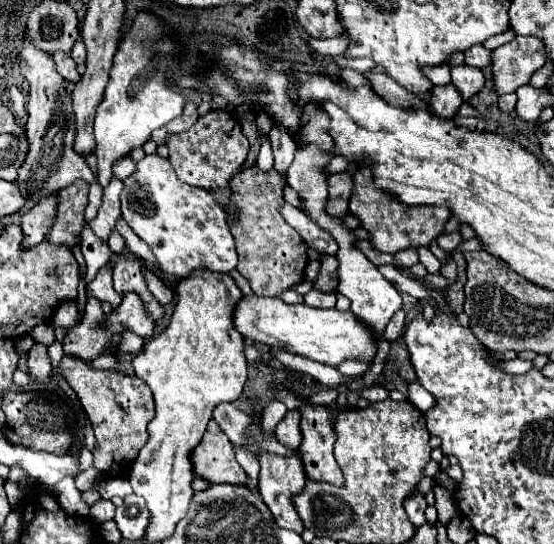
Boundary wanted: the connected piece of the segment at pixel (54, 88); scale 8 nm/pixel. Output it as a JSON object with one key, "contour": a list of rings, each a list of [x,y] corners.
{"contour":[[[23,42],[23,50],[19,56],[21,64],[21,74],[31,86],[31,94],[27,100],[27,124],[25,124],[25,134],[29,138],[29,154],[25,162],[21,164],[21,170],[17,170],[17,186],[21,190],[21,196],[29,202],[39,202],[45,196],[57,194],[65,186],[69,186],[73,180],[83,178],[89,184],[95,184],[95,174],[87,166],[87,162],[75,154],[73,150],[73,110],[71,110],[71,98],[67,88],[63,86],[63,78],[55,70],[53,56],[49,52],[37,50],[31,46],[31,42]]]}

